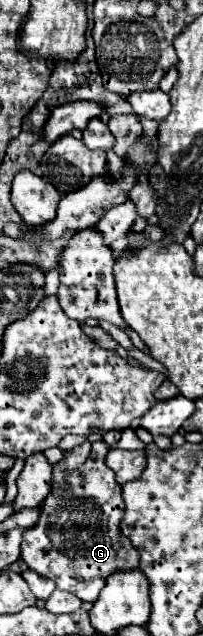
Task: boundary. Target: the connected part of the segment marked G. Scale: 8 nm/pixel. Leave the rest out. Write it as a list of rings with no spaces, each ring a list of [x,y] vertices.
[[[105,440],[95,442],[93,450],[81,470],[77,474],[69,474],[69,482],[65,482],[65,490],[61,494],[49,494],[41,506],[41,518],[33,526],[33,530],[27,530],[23,534],[21,542],[21,560],[35,570],[37,574],[53,580],[59,590],[71,592],[83,602],[95,602],[101,588],[105,586],[105,580],[109,574],[117,570],[133,570],[137,568],[137,550],[133,550],[133,544],[129,538],[125,538],[119,530],[119,522],[123,518],[123,498],[121,498],[121,486],[117,484],[111,468],[105,464],[105,454],[109,452],[109,444]]]

